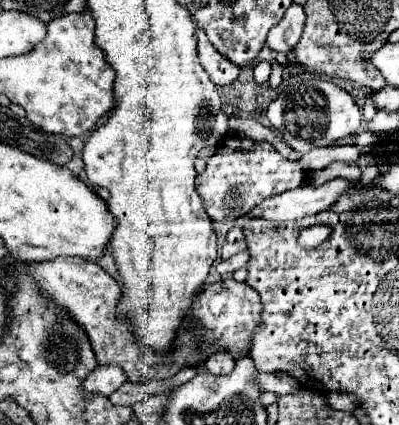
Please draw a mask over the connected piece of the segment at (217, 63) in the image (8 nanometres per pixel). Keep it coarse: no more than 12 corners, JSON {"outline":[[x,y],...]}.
{"outline":[[198,28],[198,58],[210,80],[230,84],[240,68],[226,60]]}

